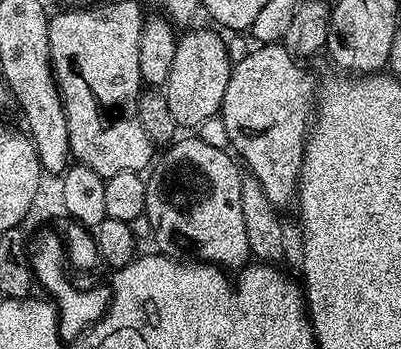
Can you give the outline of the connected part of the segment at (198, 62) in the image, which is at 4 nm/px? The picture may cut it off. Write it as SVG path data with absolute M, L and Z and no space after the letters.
M205 28L190 29L185 35L178 37L175 56L171 63L170 75L163 87L167 100L167 108L171 108L171 116L175 116L178 127L182 129L198 128L207 119L216 117L227 90L227 80L232 70L231 57L226 44L215 32Z

